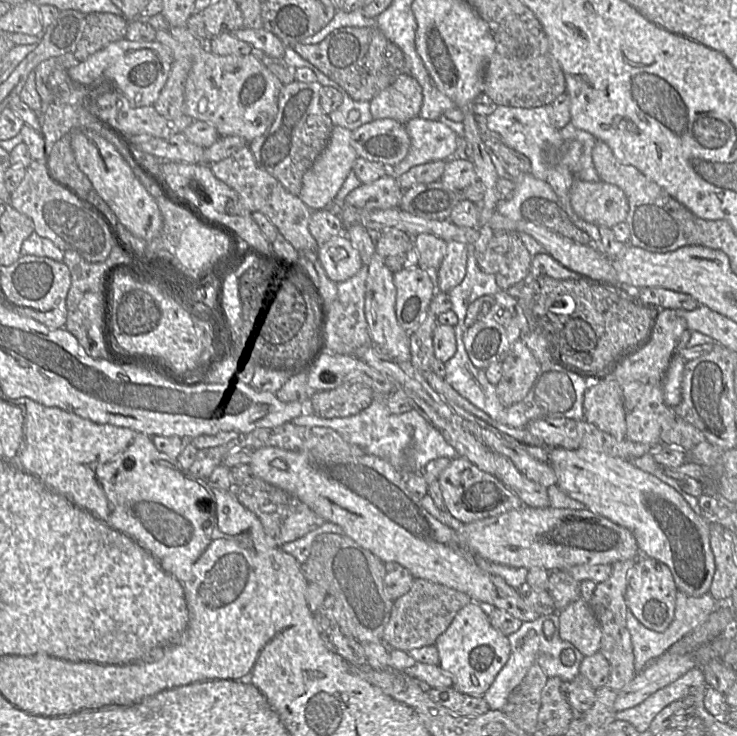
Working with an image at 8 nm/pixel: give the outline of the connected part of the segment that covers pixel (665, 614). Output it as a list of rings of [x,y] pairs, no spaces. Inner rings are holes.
[[[640,555],[634,566],[628,571],[625,592],[628,610],[643,626],[652,631],[662,632],[672,622],[677,591],[669,567],[656,559]]]

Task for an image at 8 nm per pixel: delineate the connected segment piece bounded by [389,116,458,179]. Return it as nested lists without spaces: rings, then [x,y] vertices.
[[[420,116],[405,124],[410,148],[405,158],[389,168],[389,175],[398,179],[410,168],[436,160],[448,160],[455,155],[457,134],[440,120]]]

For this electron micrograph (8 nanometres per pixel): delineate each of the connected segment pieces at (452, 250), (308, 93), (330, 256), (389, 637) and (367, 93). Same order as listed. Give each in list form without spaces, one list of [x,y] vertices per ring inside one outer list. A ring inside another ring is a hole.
[[[447,242],[445,256],[437,271],[433,272],[437,291],[448,293],[462,282],[466,274],[468,255],[468,246],[464,242]]]
[[[294,80],[282,86],[273,123],[262,135],[248,143],[256,164],[296,196],[299,195],[304,174],[326,147],[334,127],[329,115],[321,108],[321,88],[318,81],[305,83]]]
[[[344,233],[319,245],[319,262],[327,276],[336,283],[351,278],[363,265],[358,250]]]
[[[413,578],[409,591],[393,601],[391,615],[382,635],[383,643],[390,649],[406,652],[434,645],[438,636],[449,627],[457,612],[471,601],[467,594],[453,588]]]
[[[342,27],[332,31],[317,44],[296,43],[287,48],[341,85],[351,98],[357,101],[370,102],[400,75],[409,74],[404,53],[388,40],[378,27]]]

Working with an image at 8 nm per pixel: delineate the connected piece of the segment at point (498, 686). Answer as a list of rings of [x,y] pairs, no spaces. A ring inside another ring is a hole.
[[[558,611],[551,614],[540,615],[533,621],[525,621],[520,628],[507,636],[510,644],[510,656],[490,688],[483,695],[483,699],[491,710],[500,710],[507,703],[512,691],[522,682],[529,668],[538,664],[548,677],[559,677],[563,682],[573,680],[579,675],[579,667],[584,655],[570,642],[564,641],[558,634]],[[546,620],[554,622],[555,632],[546,636],[543,625]]]

